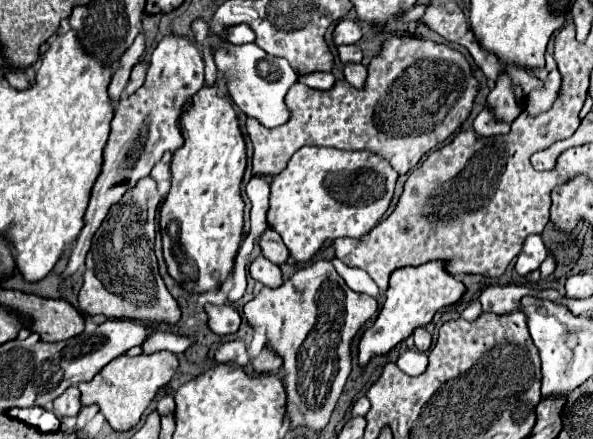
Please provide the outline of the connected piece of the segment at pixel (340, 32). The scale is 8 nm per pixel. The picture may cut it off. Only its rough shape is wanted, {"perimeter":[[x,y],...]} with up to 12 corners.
{"perimeter":[[341,20],[331,38],[335,46],[355,44],[361,26],[355,20]]}

